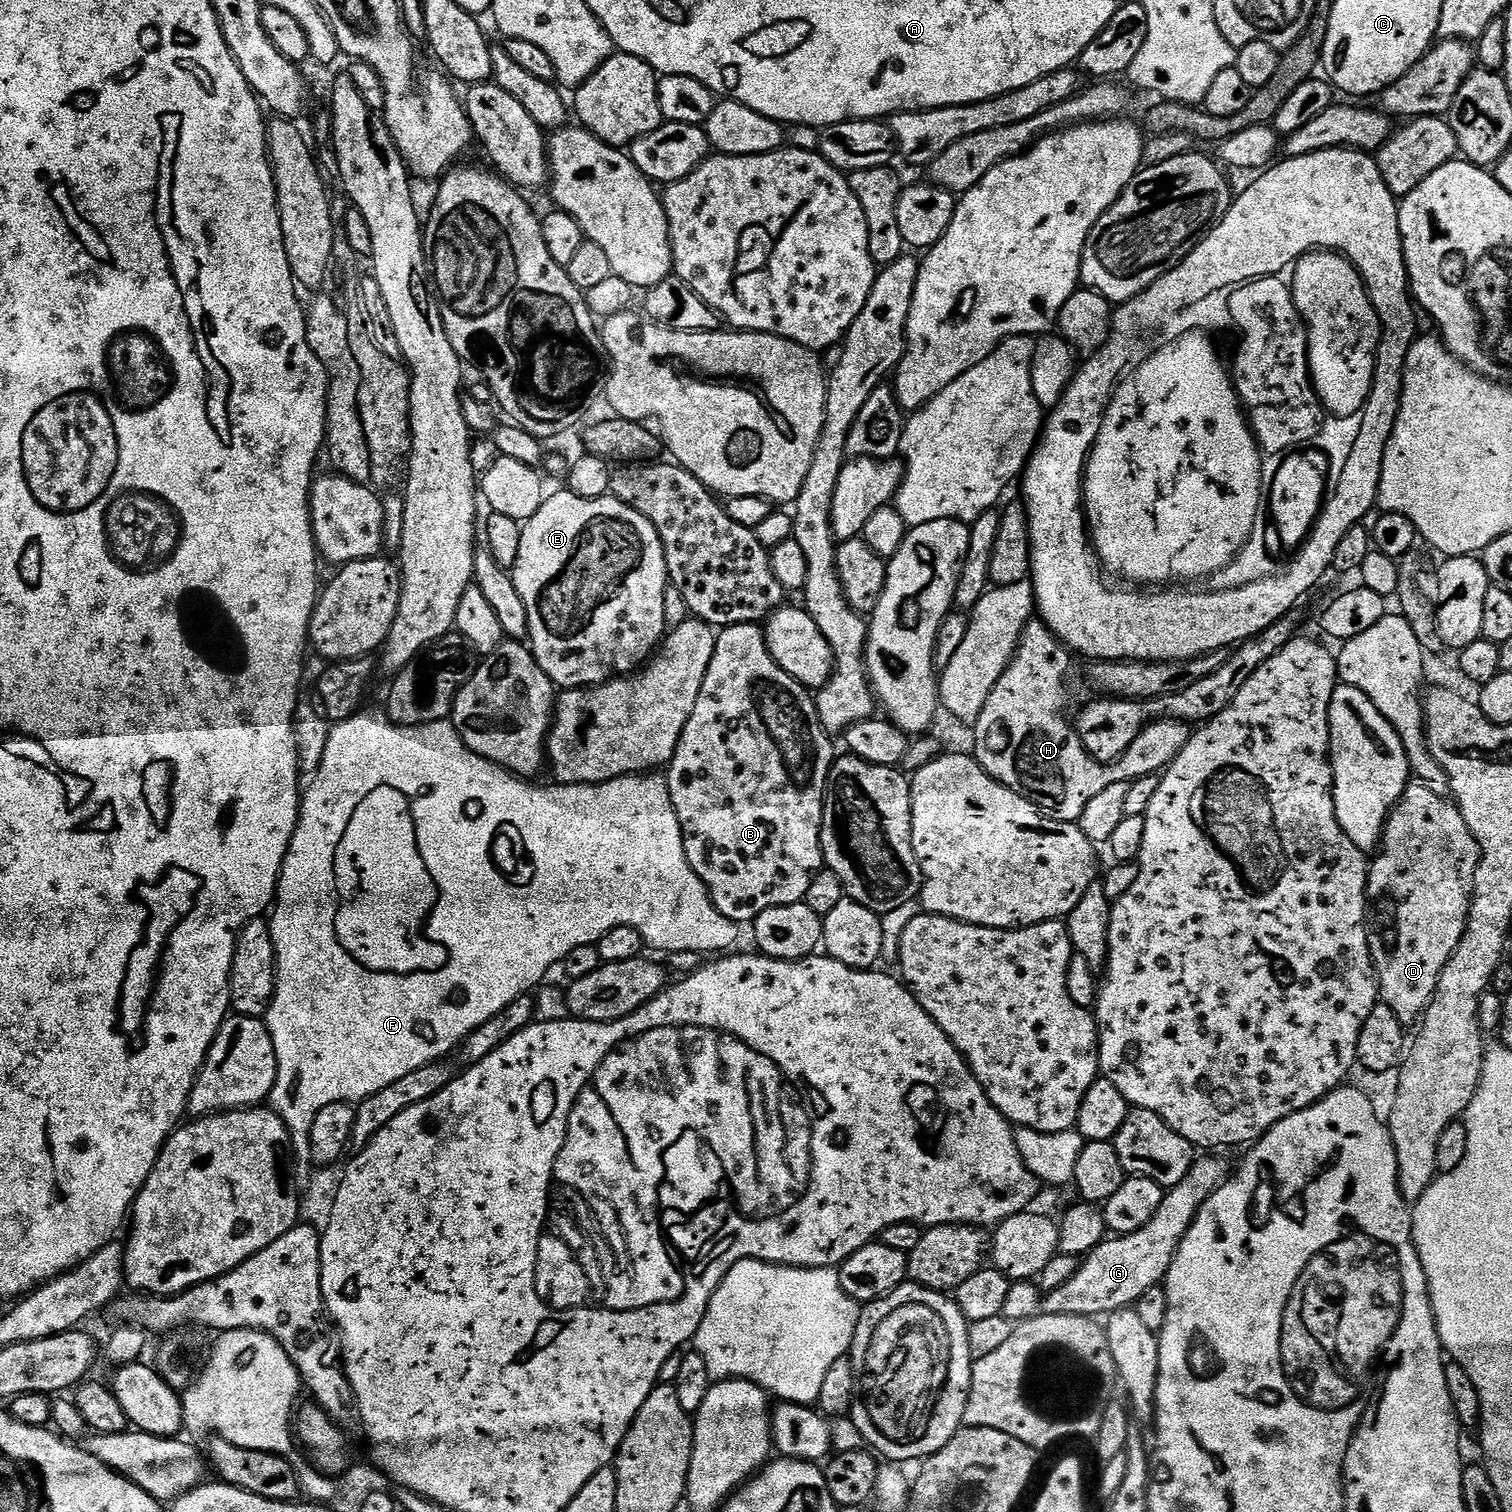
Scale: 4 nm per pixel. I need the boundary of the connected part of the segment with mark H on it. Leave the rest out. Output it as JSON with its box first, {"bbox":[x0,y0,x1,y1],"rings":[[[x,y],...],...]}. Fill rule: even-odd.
{"bbox":[974,622,1190,822],"rings":[[[1030,622],[1024,627],[1024,633],[1020,635],[1020,644],[1016,647],[1016,655],[1008,663],[1002,678],[998,678],[994,690],[990,690],[990,698],[986,698],[986,706],[982,706],[982,714],[974,725],[974,755],[981,766],[996,780],[1002,781],[1007,788],[1014,788],[1035,800],[1045,812],[1055,814],[1061,820],[1076,822],[1086,810],[1086,802],[1090,802],[1094,794],[1102,794],[1102,790],[1114,784],[1131,782],[1140,776],[1150,776],[1167,769],[1186,746],[1190,728],[1185,721],[1175,718],[1157,719],[1141,730],[1138,738],[1134,738],[1134,742],[1121,759],[1111,763],[1095,760],[1080,741],[1073,721],[1069,717],[1068,720],[1064,717],[1064,707],[1068,704],[1068,688],[1064,683],[1068,680],[1072,659],[1074,656],[1068,645],[1043,622]]]}

